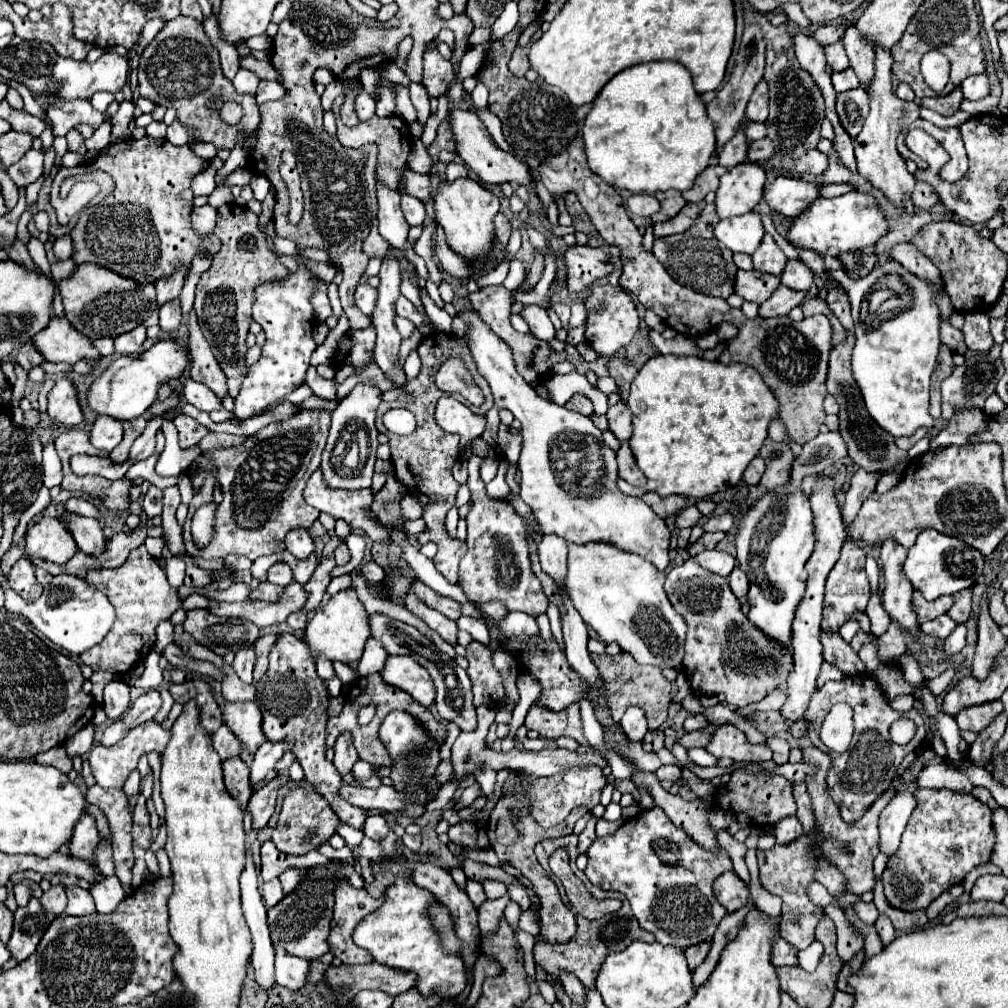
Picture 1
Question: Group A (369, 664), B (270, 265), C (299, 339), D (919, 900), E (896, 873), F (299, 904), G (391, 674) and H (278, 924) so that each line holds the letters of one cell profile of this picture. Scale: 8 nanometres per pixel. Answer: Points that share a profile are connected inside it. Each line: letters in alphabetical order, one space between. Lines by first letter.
A
B
C
D E
F H
G

